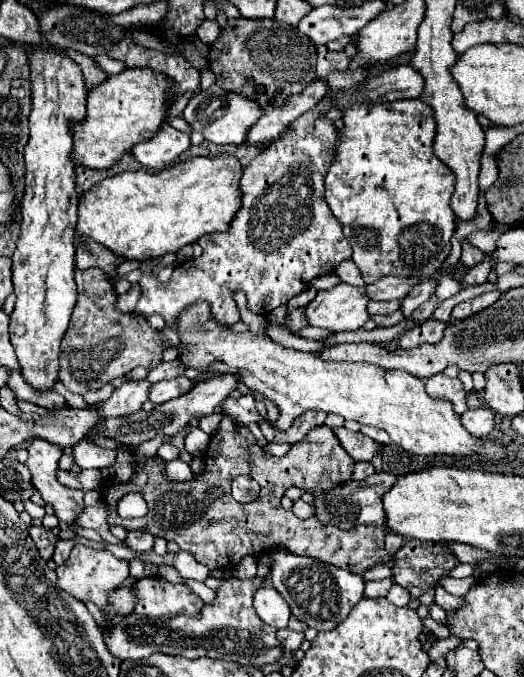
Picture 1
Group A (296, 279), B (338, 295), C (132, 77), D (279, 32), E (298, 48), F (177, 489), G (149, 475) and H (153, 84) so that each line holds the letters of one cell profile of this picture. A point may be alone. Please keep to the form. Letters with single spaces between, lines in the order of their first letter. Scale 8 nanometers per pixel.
A
B
C H
D E
F G

